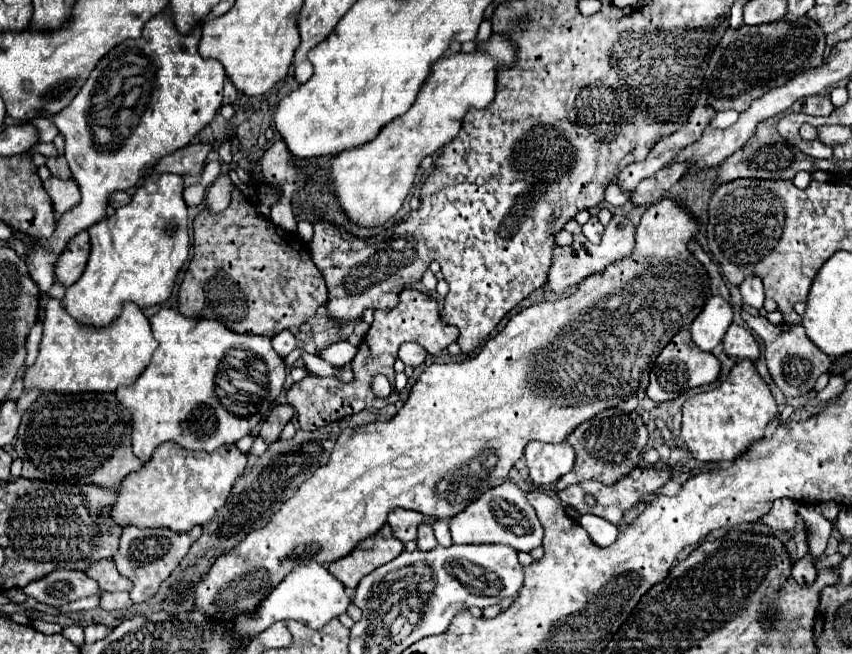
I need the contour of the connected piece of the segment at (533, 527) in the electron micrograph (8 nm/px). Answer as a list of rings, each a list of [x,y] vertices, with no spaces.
[[[510,481],[486,491],[480,499],[470,503],[462,513],[452,517],[450,533],[454,543],[500,543],[516,551],[532,551],[542,545],[542,525],[526,495]]]

